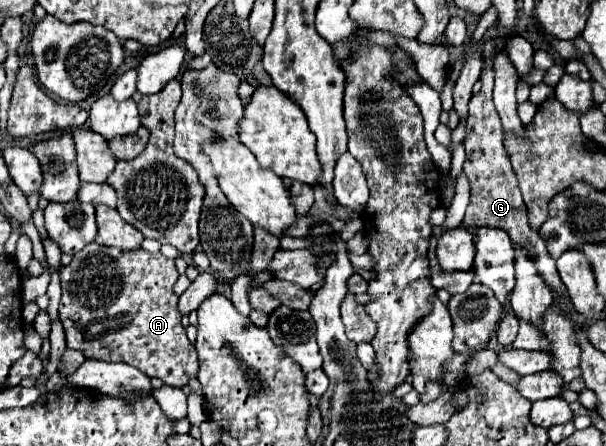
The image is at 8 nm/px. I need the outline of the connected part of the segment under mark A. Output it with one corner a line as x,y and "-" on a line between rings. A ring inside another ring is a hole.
95,242
87,244
79,254
73,256
71,264
61,270
61,304
59,318
65,328
67,348
83,350
85,358
95,358
103,362
125,362
137,366
147,376
161,378
169,386
183,388
199,372
197,350
189,342
185,328
181,324
181,312
177,308
179,296
173,292
173,284
179,278
179,272
173,260
165,258
161,252
149,254
143,248
123,252
119,248
99,246
-
121,268
139,268
135,276
135,290
121,286

